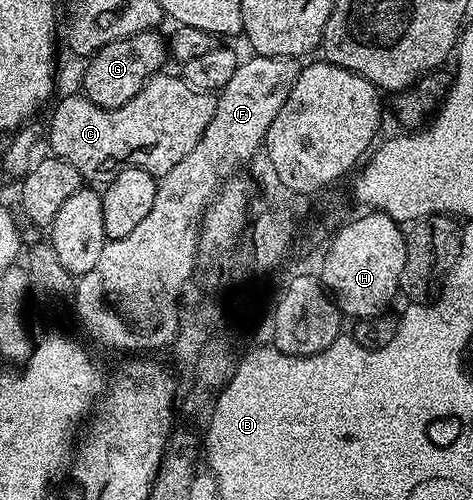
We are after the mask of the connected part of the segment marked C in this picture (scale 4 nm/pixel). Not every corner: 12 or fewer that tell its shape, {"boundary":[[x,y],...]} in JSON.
{"boundary":[[182,75],[56,106],[50,155],[99,186],[173,170],[215,113]]}

